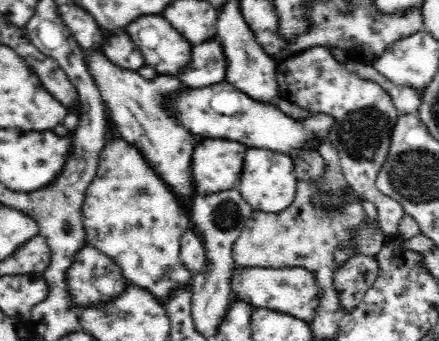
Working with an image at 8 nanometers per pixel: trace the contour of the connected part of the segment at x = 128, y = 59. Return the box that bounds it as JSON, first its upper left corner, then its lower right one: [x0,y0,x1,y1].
[103,34,145,71]

